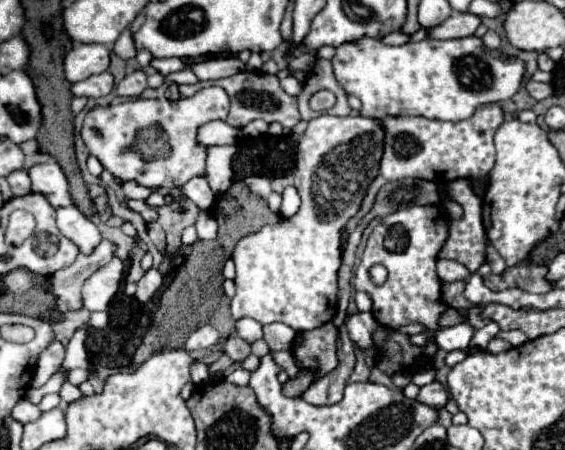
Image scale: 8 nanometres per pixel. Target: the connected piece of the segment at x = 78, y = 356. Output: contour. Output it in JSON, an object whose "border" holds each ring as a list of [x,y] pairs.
{"border":[[[82,325],[74,331],[72,339],[68,341],[68,347],[66,347],[66,359],[64,359],[64,369],[76,369],[76,367],[82,367],[86,369],[88,367],[88,355],[86,355],[86,335],[88,335],[88,329],[90,325]]]}

